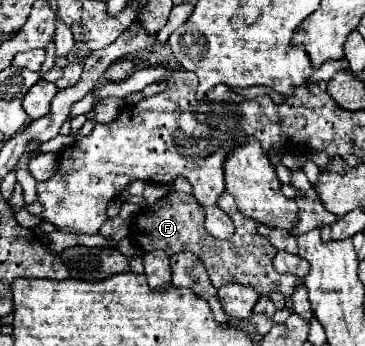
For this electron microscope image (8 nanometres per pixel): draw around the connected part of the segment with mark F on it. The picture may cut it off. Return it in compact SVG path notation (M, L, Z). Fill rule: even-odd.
M170 192L166 198L158 200L154 208L140 210L132 222L130 236L144 252L164 250L168 256L182 252L182 250L194 252L204 262L210 282L216 288L238 282L238 284L254 286L260 296L266 296L272 290L278 290L284 296L290 296L292 286L296 286L296 282L302 282L302 278L296 278L292 274L278 274L274 270L272 266L272 254L276 254L274 246L256 232L256 222L252 218L240 214L234 198L228 192L220 196L218 206L232 218L236 226L236 232L230 240L218 240L206 232L204 212L200 210L200 204L196 202L192 194L184 194L184 192Z

